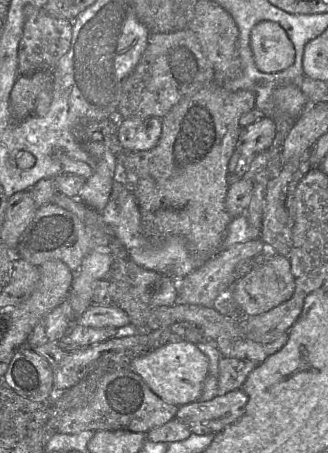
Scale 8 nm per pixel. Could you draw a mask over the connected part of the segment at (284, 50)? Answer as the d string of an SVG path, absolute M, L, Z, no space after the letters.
M276 22L258 23L251 31L250 43L256 67L263 73L281 72L294 64L294 45Z

